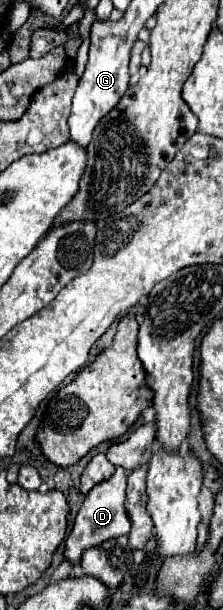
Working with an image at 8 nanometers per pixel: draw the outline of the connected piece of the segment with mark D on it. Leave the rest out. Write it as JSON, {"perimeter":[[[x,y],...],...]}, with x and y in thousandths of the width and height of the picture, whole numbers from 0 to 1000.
{"perimeter":[[[525,766],[525,772],[507,775],[498,785],[426,795],[381,811],[381,821],[336,848],[336,861],[300,880],[300,897],[283,903],[291,920],[354,926],[372,903],[390,903],[399,897],[444,897],[480,884],[534,884],[552,877],[578,877],[587,854],[570,851],[570,838],[552,828],[561,825],[561,798],[570,798],[570,775],[543,766]]]}

